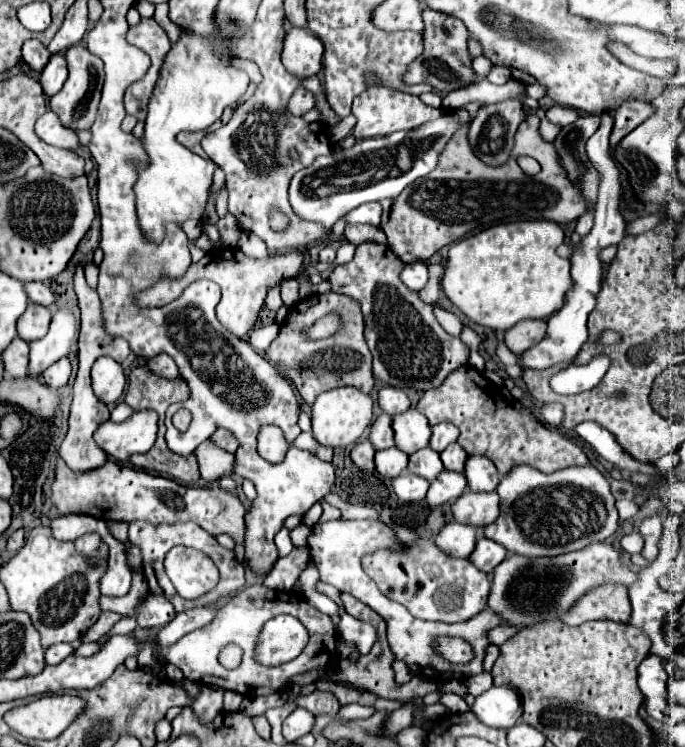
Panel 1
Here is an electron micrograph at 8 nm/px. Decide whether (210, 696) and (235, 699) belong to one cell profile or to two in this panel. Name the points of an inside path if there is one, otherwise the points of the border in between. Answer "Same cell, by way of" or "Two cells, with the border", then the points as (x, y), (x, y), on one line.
Two cells, with the border (224, 712), (223, 703), (225, 688)

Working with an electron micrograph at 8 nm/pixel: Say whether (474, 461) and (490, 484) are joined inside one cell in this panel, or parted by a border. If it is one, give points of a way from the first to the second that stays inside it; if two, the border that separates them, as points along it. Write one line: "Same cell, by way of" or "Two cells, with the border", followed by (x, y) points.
Same cell, by way of (479, 473)

